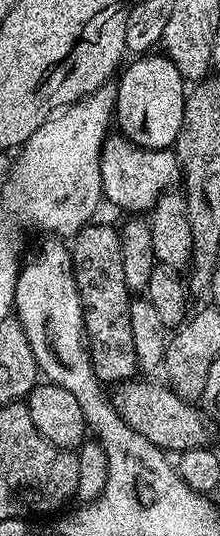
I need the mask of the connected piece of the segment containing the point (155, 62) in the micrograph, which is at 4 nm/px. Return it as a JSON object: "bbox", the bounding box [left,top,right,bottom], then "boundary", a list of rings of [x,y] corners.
{"bbox":[114,55,187,149],"boundary":[[[166,55],[155,56],[136,56],[132,60],[135,62],[131,66],[128,64],[118,74],[114,120],[117,122],[118,132],[130,139],[134,145],[146,149],[170,149],[181,131],[187,93],[181,71],[173,67]]]}

